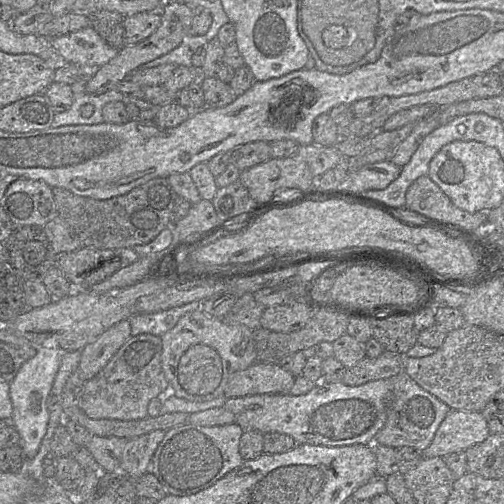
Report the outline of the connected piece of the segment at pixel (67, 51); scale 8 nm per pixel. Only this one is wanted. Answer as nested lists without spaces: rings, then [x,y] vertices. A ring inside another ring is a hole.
[[[91,27],[49,39],[49,45],[66,63],[102,66],[111,60],[118,49],[109,45]]]

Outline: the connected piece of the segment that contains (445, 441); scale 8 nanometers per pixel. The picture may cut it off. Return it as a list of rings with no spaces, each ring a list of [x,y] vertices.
[[[450,410],[422,458],[445,457],[483,442],[490,431],[481,412]]]

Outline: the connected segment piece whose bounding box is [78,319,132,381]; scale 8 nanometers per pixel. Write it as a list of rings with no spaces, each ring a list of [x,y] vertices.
[[[124,319],[87,344],[78,365],[83,379],[87,381],[98,374],[131,336],[130,322]]]

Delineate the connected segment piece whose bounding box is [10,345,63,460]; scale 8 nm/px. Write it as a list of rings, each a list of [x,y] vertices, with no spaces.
[[[39,346],[35,356],[20,367],[17,375],[10,382],[10,398],[13,406],[10,423],[20,435],[20,446],[27,460],[37,454],[47,431],[49,421],[47,398],[58,372],[62,354],[63,352],[55,346]]]

